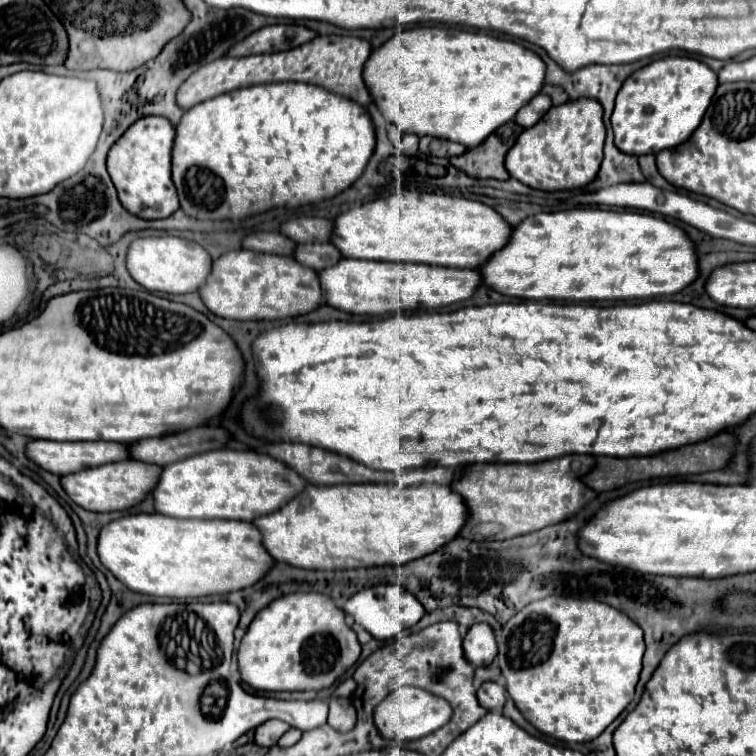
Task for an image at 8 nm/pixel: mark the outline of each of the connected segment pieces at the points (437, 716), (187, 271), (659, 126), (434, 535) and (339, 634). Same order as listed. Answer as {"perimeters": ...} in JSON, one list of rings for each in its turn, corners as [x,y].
{"perimeters":[[[[399,687],[389,693],[379,705],[377,705],[377,727],[383,737],[395,739],[395,741],[413,741],[421,739],[423,735],[429,735],[431,731],[437,731],[451,719],[451,705],[417,687]]],[[[173,235],[137,239],[131,243],[127,253],[127,269],[139,285],[143,285],[147,291],[159,291],[171,295],[197,293],[211,271],[211,263],[213,263],[211,255],[199,243],[193,245],[193,241]]],[[[663,57],[637,69],[621,85],[611,125],[615,145],[629,155],[657,155],[687,141],[699,127],[717,89],[717,73],[691,57]]],[[[361,483],[361,485],[311,485],[301,495],[291,499],[283,509],[263,515],[253,521],[263,535],[267,551],[283,563],[301,569],[359,569],[359,567],[381,567],[381,565],[397,565],[411,563],[429,555],[431,551],[439,551],[439,547],[451,543],[451,539],[459,537],[463,531],[463,523],[467,523],[467,509],[463,497],[447,485],[409,485],[399,487],[395,483]]],[[[291,593],[261,609],[241,639],[237,659],[241,681],[259,691],[317,691],[331,687],[361,655],[357,635],[345,623],[345,613],[323,593]]]]}

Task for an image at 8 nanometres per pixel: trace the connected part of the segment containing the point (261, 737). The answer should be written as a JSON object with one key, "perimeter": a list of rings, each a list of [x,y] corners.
{"perimeter":[[[271,719],[267,723],[261,723],[257,729],[255,729],[255,737],[253,741],[257,745],[263,745],[263,747],[271,747],[279,741],[279,737],[289,729],[287,723],[279,721],[279,719]]]}

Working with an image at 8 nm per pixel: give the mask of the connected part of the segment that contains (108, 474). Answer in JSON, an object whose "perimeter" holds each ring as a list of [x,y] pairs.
{"perimeter":[[[129,459],[129,461],[107,463],[101,467],[91,467],[79,473],[65,475],[61,483],[67,495],[87,511],[125,511],[125,509],[139,505],[147,497],[147,493],[155,489],[155,483],[159,483],[161,471],[163,467],[139,463],[137,459]]]}

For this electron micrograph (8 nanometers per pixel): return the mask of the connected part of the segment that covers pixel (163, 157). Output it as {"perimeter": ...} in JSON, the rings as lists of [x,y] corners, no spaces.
{"perimeter":[[[143,117],[137,123],[133,123],[119,141],[111,147],[107,155],[107,171],[111,175],[111,181],[115,183],[115,189],[119,193],[119,201],[131,215],[139,215],[141,219],[165,219],[171,213],[179,209],[179,199],[175,185],[171,181],[171,147],[175,139],[173,125],[163,117]]]}

